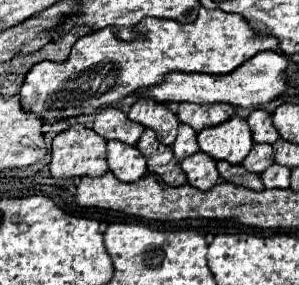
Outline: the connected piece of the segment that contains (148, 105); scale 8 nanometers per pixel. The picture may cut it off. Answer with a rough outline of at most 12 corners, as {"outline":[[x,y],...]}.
{"outline":[[153,98],[129,110],[133,122],[153,128],[161,144],[175,142],[179,120]]}

